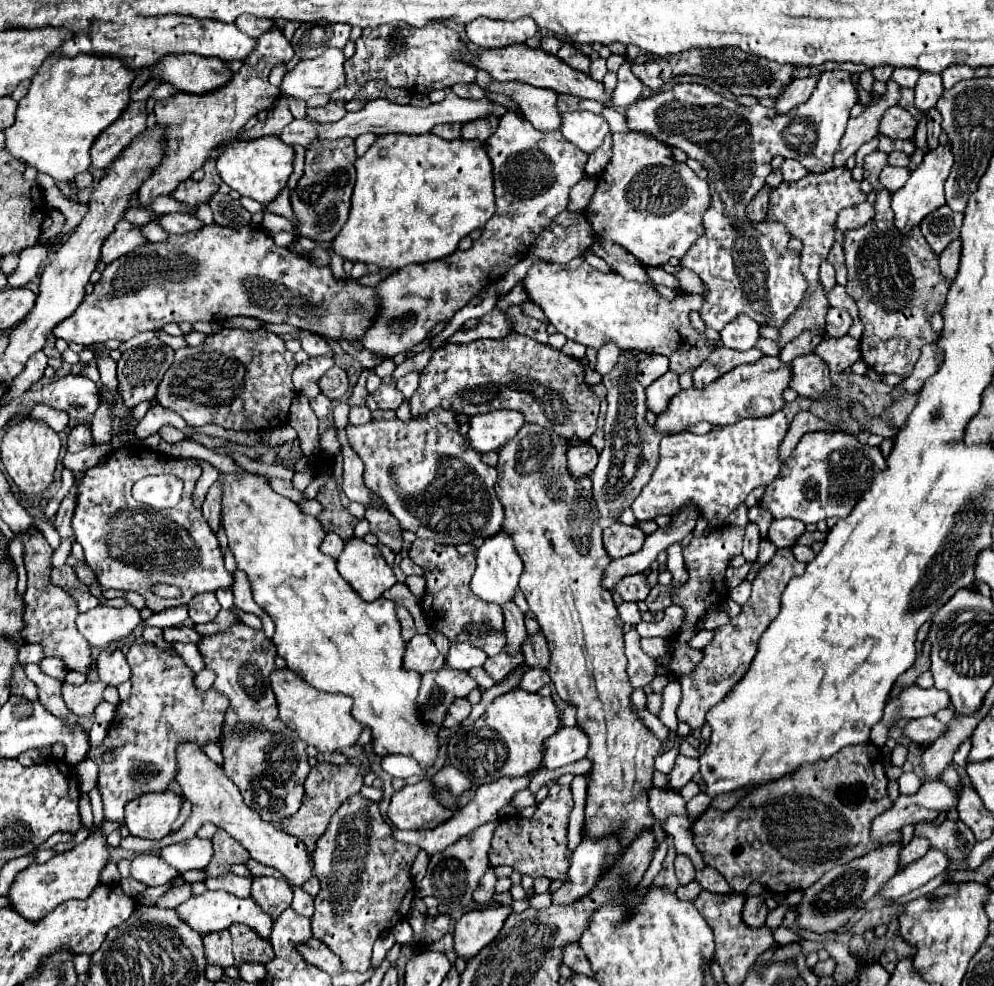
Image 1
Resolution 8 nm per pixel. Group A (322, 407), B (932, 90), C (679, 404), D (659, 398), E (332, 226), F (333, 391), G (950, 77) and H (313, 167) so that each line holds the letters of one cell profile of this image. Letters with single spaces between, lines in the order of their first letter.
A
B
C
D
E H
F
G

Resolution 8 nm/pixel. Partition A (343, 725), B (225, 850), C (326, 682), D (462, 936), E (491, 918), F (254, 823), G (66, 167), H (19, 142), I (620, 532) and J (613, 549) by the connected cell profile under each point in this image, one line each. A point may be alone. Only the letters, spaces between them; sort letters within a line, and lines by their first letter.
A
B
C
D E
F
G H
I J

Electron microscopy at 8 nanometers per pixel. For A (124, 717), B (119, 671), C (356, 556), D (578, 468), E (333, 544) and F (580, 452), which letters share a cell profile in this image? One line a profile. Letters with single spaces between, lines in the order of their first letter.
A
B
C
D F
E

